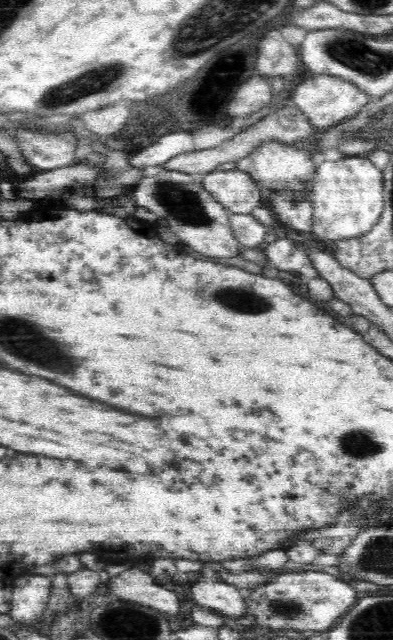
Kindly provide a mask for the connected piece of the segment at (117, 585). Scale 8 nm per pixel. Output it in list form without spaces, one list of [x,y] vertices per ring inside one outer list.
[[[131,566],[107,582],[107,591],[120,599],[157,609],[173,619],[179,613],[177,592],[155,582],[149,572]]]

